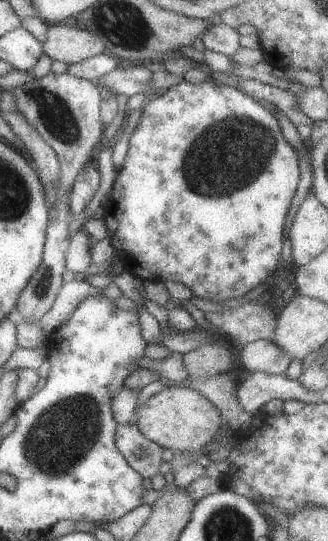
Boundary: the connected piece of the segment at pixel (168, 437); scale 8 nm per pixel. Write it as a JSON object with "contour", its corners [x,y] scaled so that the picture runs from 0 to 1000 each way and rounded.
{"contour":[[[552,710],[500,715],[488,725],[457,732],[412,758],[405,773],[418,793],[448,815],[524,835],[595,834],[613,828],[655,806],[677,784],[668,758],[637,739],[588,717]]]}

